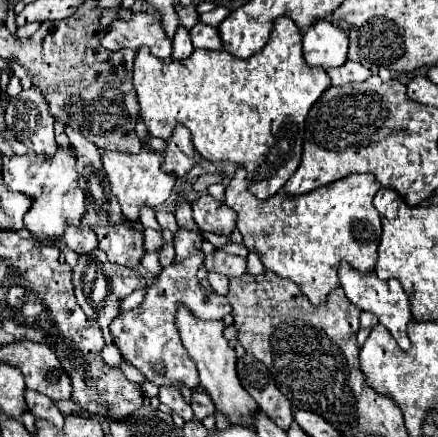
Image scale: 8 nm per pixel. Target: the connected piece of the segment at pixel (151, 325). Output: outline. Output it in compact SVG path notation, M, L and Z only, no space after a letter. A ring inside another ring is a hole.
M178 228L174 232L174 248L176 248L176 258L170 266L162 268L160 276L154 280L152 286L146 288L146 296L140 306L136 306L130 312L118 314L114 318L110 330L114 336L114 344L118 346L122 358L142 370L146 380L154 382L156 386L176 386L184 382L188 388L198 386L198 370L192 358L188 356L186 348L180 342L180 334L174 326L174 312L178 304L186 304L198 318L204 320L222 320L226 314L232 312L232 306L228 300L216 292L210 292L200 286L198 282L198 268L202 266L204 252L202 252L202 234L198 230L182 230ZM156 362L164 364L164 374L158 374L154 370Z

